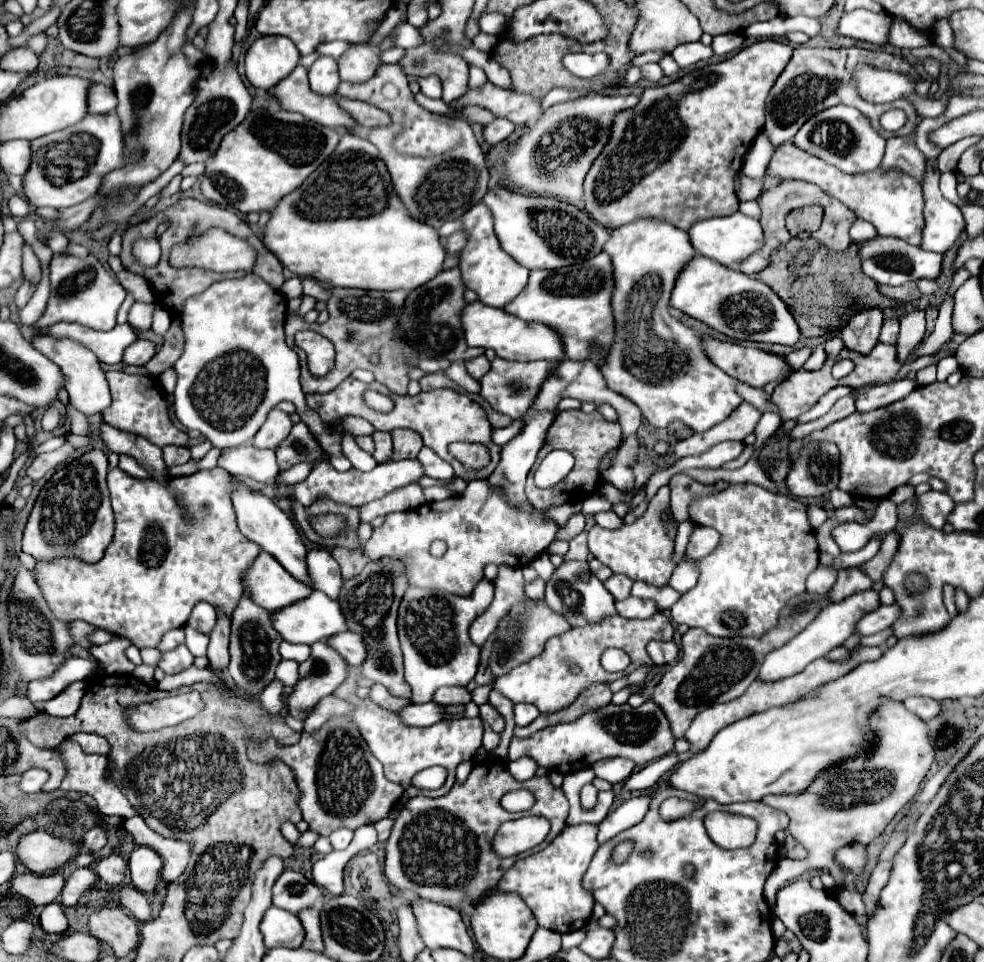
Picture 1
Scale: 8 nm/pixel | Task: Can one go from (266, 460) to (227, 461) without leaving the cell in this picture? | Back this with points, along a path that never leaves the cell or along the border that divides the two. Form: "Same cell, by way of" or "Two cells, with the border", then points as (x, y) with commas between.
Same cell, by way of (265, 461)

